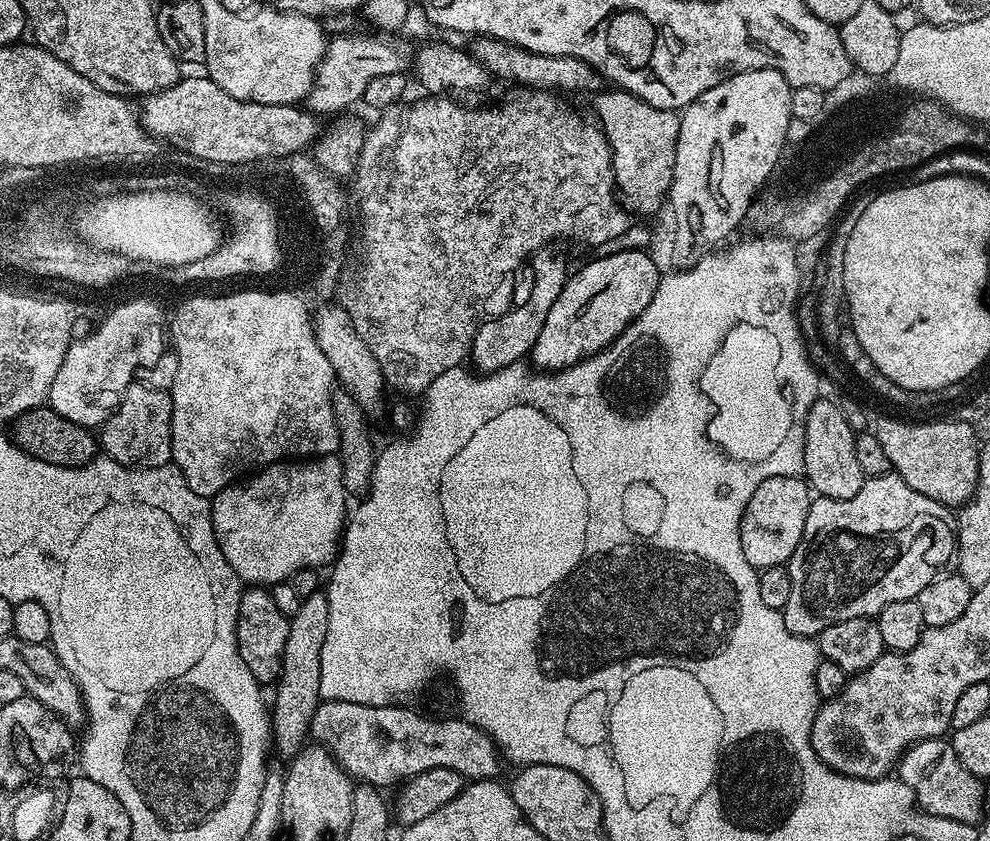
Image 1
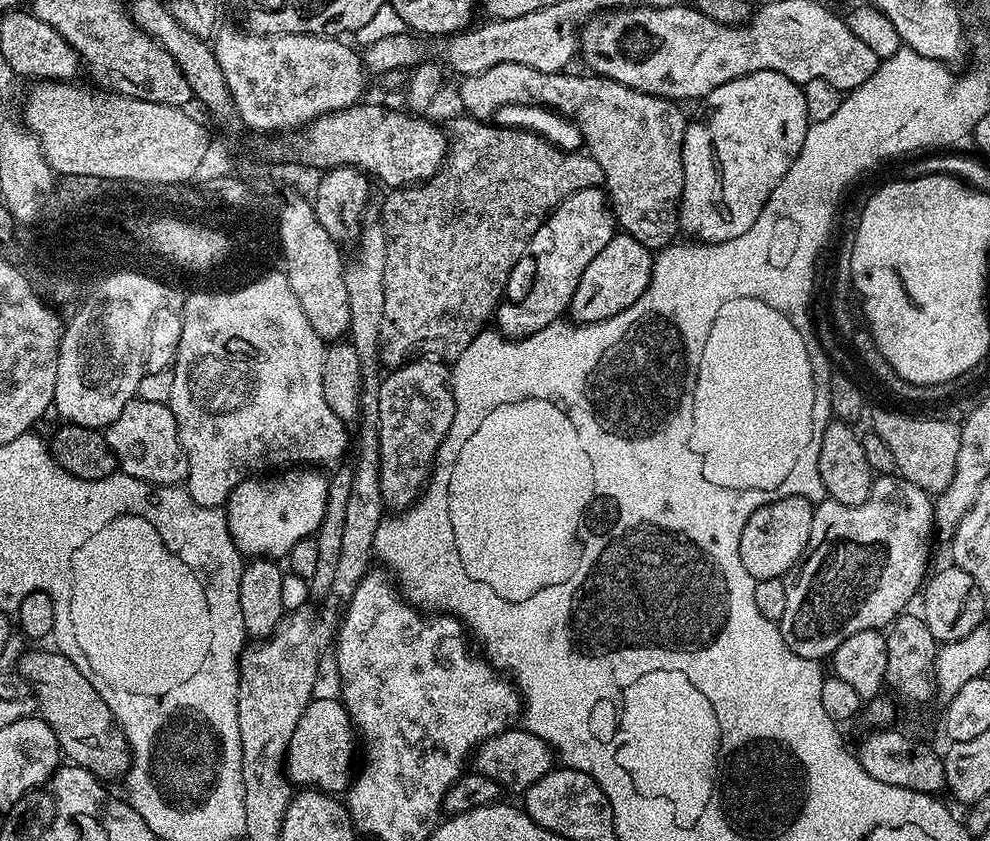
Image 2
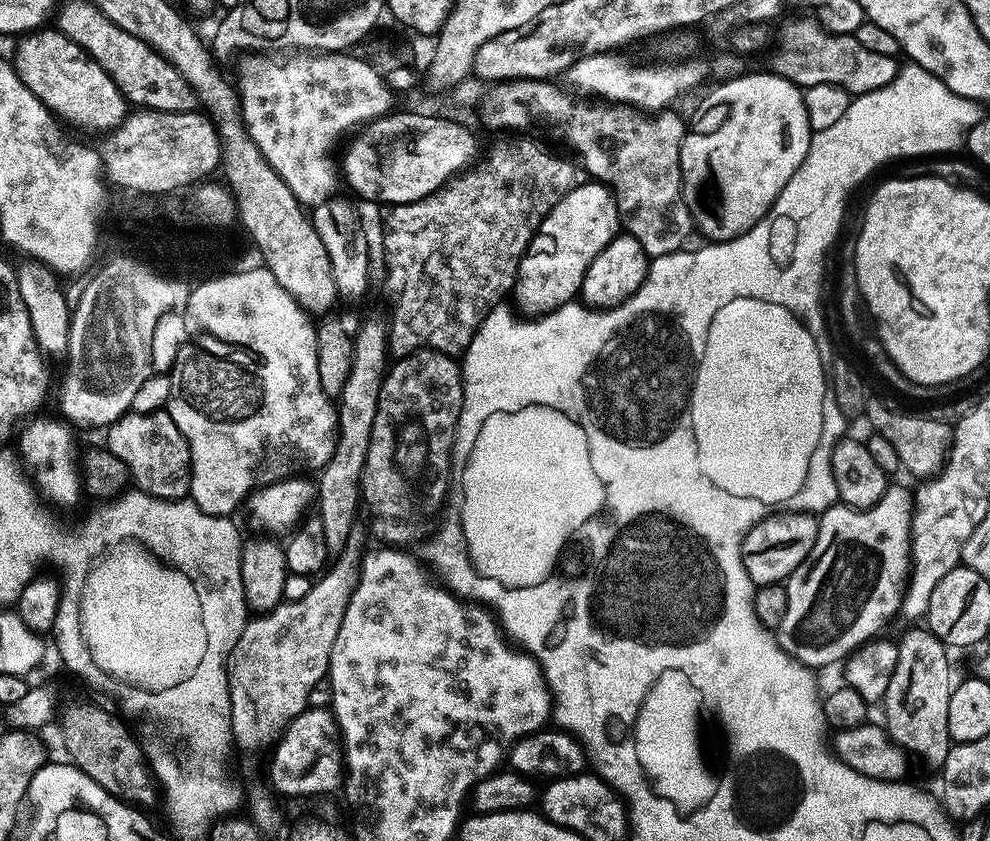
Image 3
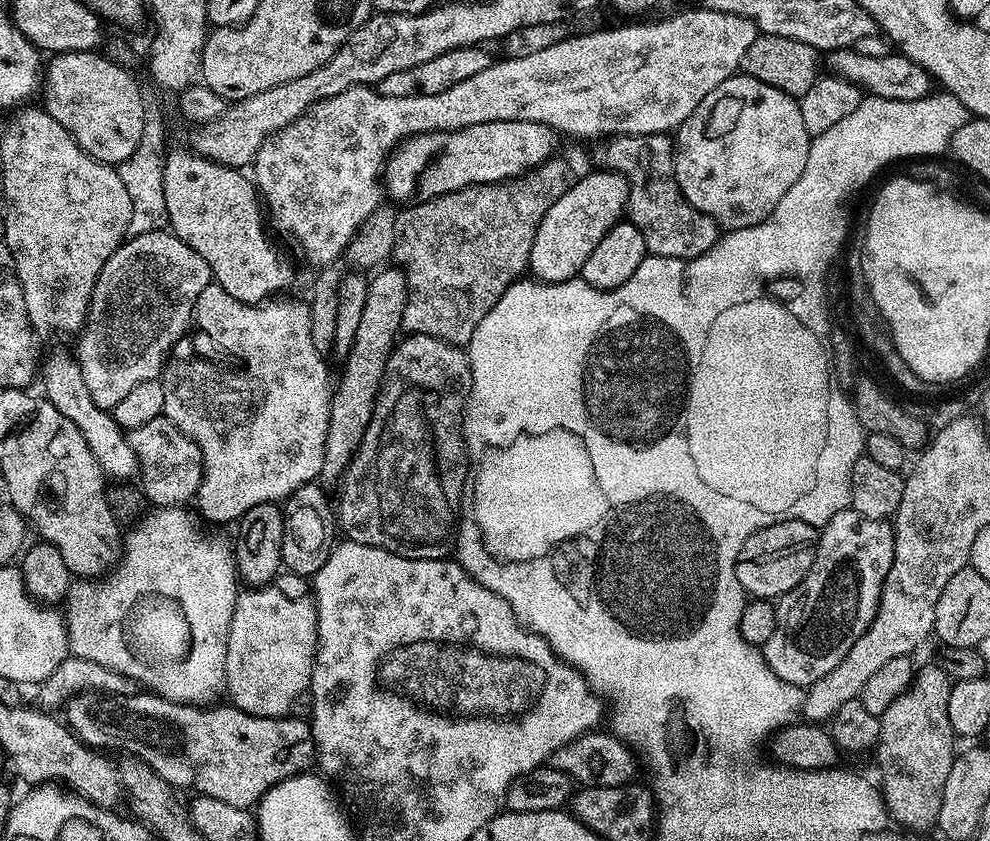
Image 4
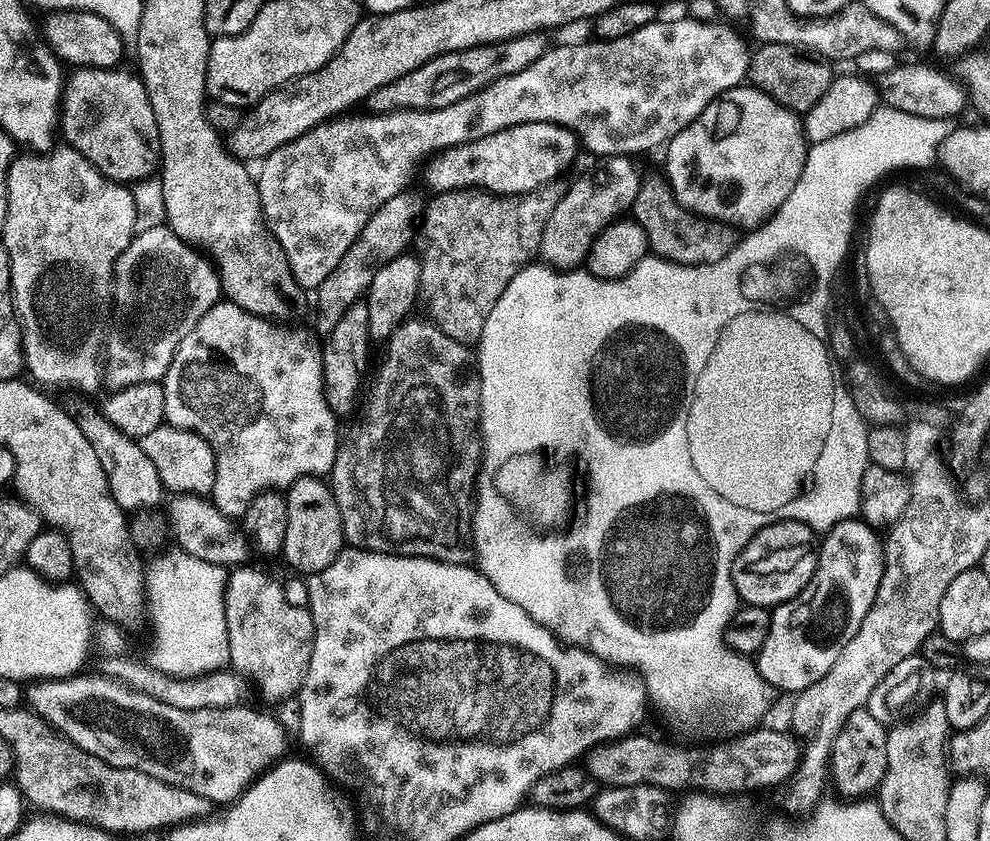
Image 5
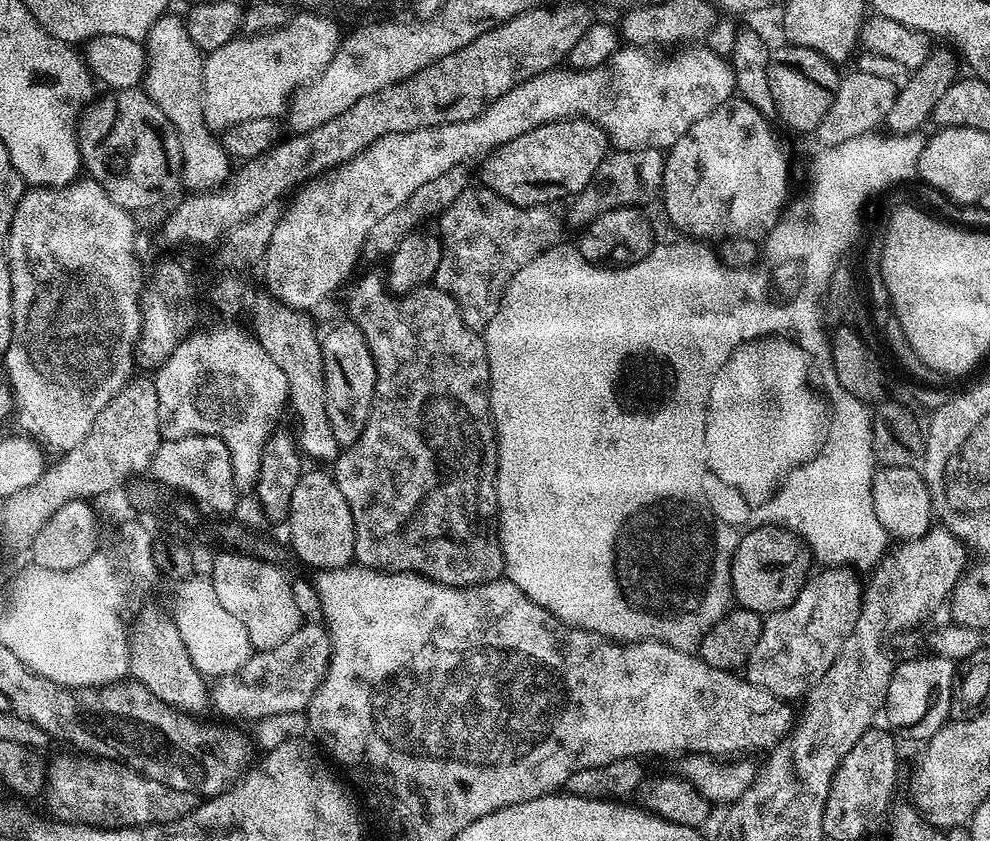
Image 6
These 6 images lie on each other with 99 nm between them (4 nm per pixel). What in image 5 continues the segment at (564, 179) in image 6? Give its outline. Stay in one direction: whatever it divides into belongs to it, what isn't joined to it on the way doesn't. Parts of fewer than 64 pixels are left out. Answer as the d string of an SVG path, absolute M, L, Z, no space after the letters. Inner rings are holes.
M526 122L434 156L426 166L428 184L433 193L452 192L455 188L483 188L498 196L523 196L561 179L576 160L576 148L576 133L561 124Z

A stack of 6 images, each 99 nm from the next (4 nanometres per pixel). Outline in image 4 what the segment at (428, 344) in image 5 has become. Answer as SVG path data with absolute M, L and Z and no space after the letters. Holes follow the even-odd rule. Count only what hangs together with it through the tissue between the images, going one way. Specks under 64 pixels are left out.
M408 334L392 349L386 374L382 378L382 386L376 395L376 405L374 414L370 418L370 426L366 426L366 434L338 484L338 489L340 488L338 528L347 539L415 560L446 560L453 555L452 547L456 544L456 523L460 520L460 499L463 496L465 499L466 485L470 480L470 453L464 442L464 408L468 404L471 389L472 367L468 361L468 353L463 347L447 344L445 340L439 340L433 336Z

